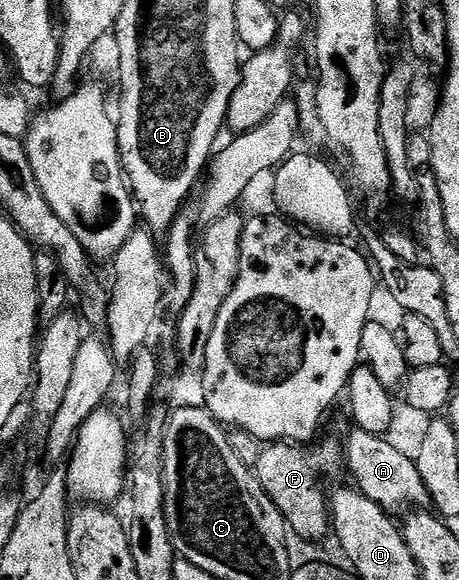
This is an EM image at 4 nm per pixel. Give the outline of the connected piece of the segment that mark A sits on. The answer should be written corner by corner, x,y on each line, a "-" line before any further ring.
358,427
352,430
347,437
347,445
345,441
345,466
351,471
360,493
392,515
406,515
432,504
430,492
414,460
397,451
386,436
378,437

